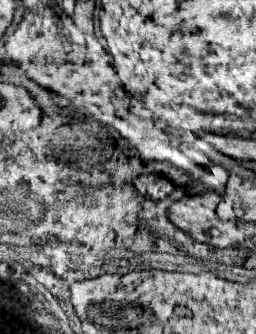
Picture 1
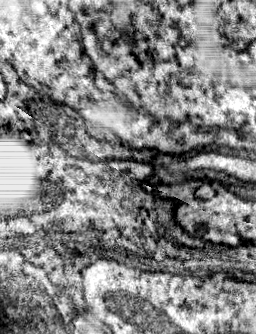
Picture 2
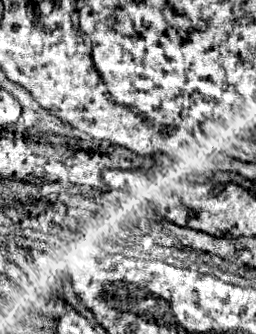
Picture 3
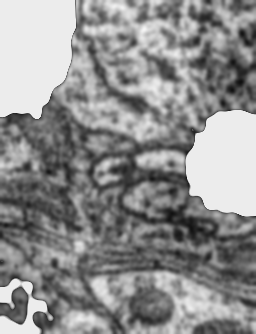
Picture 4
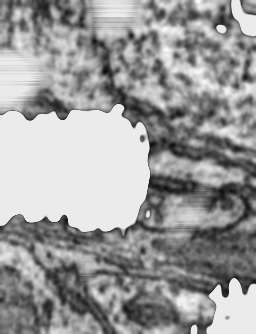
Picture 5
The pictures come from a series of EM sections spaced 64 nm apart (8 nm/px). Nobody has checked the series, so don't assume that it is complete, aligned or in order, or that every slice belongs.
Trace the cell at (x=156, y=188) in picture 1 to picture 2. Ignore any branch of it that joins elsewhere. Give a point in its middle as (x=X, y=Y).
(x=131, y=169)

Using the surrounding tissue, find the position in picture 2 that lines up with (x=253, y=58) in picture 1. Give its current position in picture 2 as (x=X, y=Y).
(x=239, y=64)

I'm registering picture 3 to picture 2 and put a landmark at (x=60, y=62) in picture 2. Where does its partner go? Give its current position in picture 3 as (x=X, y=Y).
(x=73, y=82)

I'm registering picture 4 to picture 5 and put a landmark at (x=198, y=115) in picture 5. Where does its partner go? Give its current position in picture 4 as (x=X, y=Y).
(x=194, y=116)

